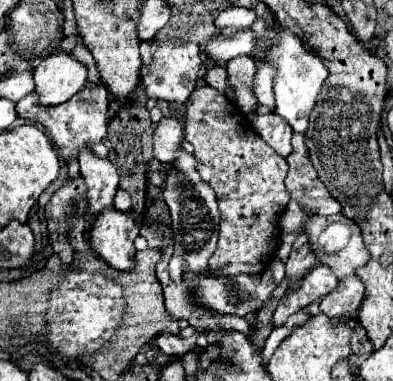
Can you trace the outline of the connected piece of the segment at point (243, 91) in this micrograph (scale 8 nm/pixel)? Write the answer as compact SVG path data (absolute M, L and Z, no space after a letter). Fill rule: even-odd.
M246 55L234 57L232 61L226 63L226 71L228 71L228 83L236 93L238 107L244 115L248 115L256 107L256 99L252 95L252 79L256 73L254 59Z

